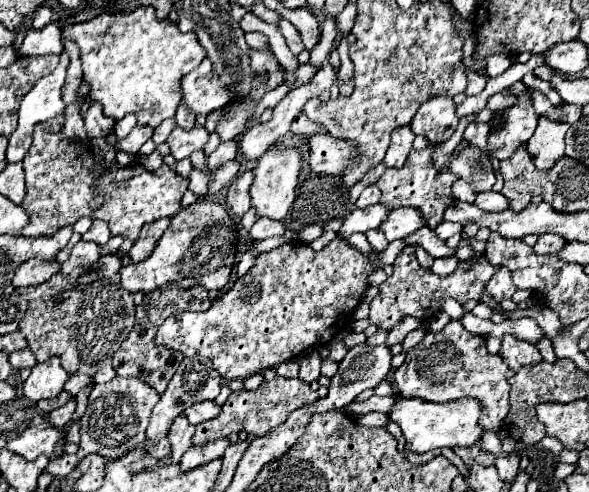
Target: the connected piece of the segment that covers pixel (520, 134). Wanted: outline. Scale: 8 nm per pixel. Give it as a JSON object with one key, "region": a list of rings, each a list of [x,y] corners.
{"region":[[[520,96],[518,104],[502,110],[506,130],[500,136],[488,138],[488,150],[498,158],[508,158],[520,144],[528,142],[528,138],[536,130],[538,114],[532,108],[532,100],[528,96]]]}

